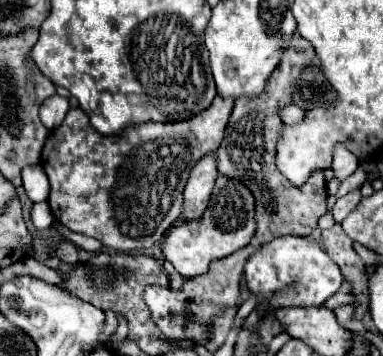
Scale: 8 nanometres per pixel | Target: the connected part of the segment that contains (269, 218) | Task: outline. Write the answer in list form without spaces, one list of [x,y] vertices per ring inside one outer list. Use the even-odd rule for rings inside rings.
[[[295,35],[291,47],[285,51],[279,67],[267,81],[265,91],[255,97],[247,99],[241,97],[235,101],[233,113],[225,127],[225,137],[217,151],[217,165],[219,173],[225,177],[233,177],[241,181],[255,197],[255,221],[257,231],[255,237],[259,239],[259,231],[273,231],[273,237],[281,235],[299,235],[307,237],[309,231],[317,229],[317,219],[327,213],[327,187],[325,187],[325,171],[317,169],[309,175],[309,181],[301,187],[289,185],[285,177],[281,177],[277,169],[277,141],[281,139],[283,119],[281,109],[293,103],[295,87],[300,85],[299,76],[305,67],[317,57],[313,45],[303,37]]]

